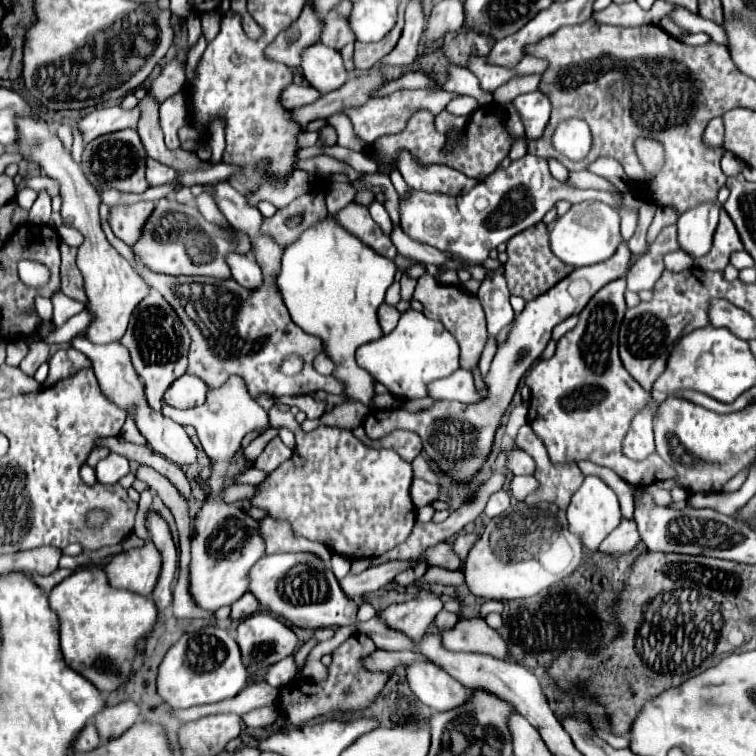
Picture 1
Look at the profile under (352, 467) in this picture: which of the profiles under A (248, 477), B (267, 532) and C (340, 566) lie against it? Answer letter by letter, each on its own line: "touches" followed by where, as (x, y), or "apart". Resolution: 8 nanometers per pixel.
A: touches (264, 479)
B: touches (301, 536)
C: touches (342, 555)

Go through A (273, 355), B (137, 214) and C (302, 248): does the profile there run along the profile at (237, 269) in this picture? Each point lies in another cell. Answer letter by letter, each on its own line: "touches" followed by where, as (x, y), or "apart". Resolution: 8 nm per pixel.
A: touches (261, 273)
B: apart
C: apart

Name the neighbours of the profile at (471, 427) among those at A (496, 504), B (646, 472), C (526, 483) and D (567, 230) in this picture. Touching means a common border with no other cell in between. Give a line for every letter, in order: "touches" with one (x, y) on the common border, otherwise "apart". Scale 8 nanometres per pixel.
A: apart
B: touches (597, 291)
C: apart
D: touches (599, 261)

